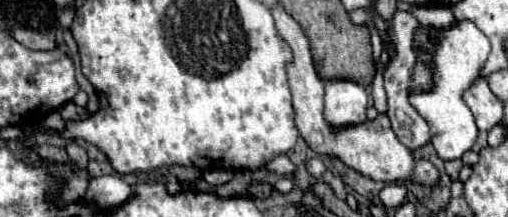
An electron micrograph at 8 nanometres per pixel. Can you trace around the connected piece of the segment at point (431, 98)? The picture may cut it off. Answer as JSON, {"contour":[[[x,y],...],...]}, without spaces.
{"contour":[[[468,20],[456,22],[452,30],[438,28],[438,44],[432,46],[426,38],[426,28],[418,32],[418,42],[432,50],[432,60],[436,66],[436,88],[426,94],[412,94],[410,100],[414,108],[420,112],[420,116],[430,124],[432,130],[432,144],[442,160],[458,160],[464,152],[472,148],[478,136],[478,128],[474,124],[474,116],[468,110],[468,106],[462,100],[462,92],[476,82],[480,76],[480,68],[484,66],[488,54],[490,54],[490,42],[488,38]]]}

